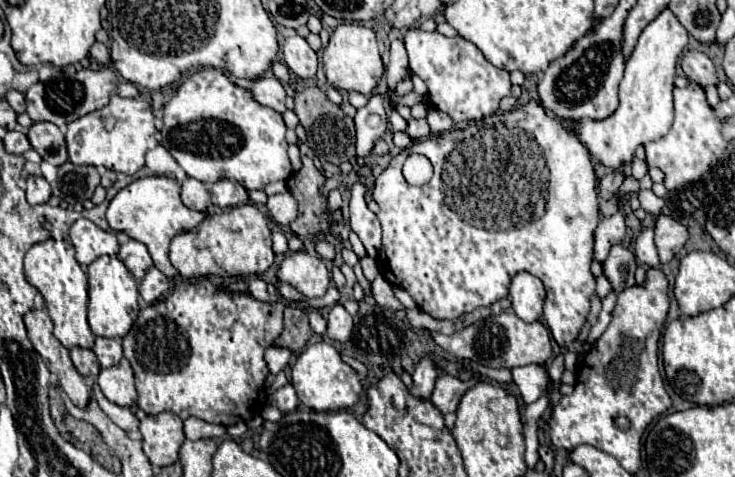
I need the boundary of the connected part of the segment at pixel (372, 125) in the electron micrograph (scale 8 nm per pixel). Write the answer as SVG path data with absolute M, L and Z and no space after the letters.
M390 90L388 94L372 94L370 102L360 108L354 116L354 122L356 122L356 152L360 158L368 158L374 144L382 138L382 134L386 132L388 128L388 114L386 114L386 102L390 102L390 106L394 110L398 110L399 114L409 120L411 116L411 110L408 106L402 106L402 104L396 104L392 102L390 98Z

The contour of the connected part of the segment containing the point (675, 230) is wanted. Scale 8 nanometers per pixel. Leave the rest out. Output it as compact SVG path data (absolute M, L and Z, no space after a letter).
M660 216L654 226L654 244L660 256L660 262L670 262L686 244L688 230L670 216Z

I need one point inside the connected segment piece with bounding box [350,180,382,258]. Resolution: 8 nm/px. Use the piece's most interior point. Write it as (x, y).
(363, 221)

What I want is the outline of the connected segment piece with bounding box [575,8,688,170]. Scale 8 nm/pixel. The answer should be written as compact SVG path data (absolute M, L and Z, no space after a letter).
M664 8L640 34L632 56L626 62L624 78L620 82L620 106L618 110L602 122L582 122L575 126L578 138L586 144L592 156L596 156L604 166L620 168L634 158L634 150L648 140L658 140L668 134L674 120L674 76L676 62L688 44L688 32L678 22L670 8Z

